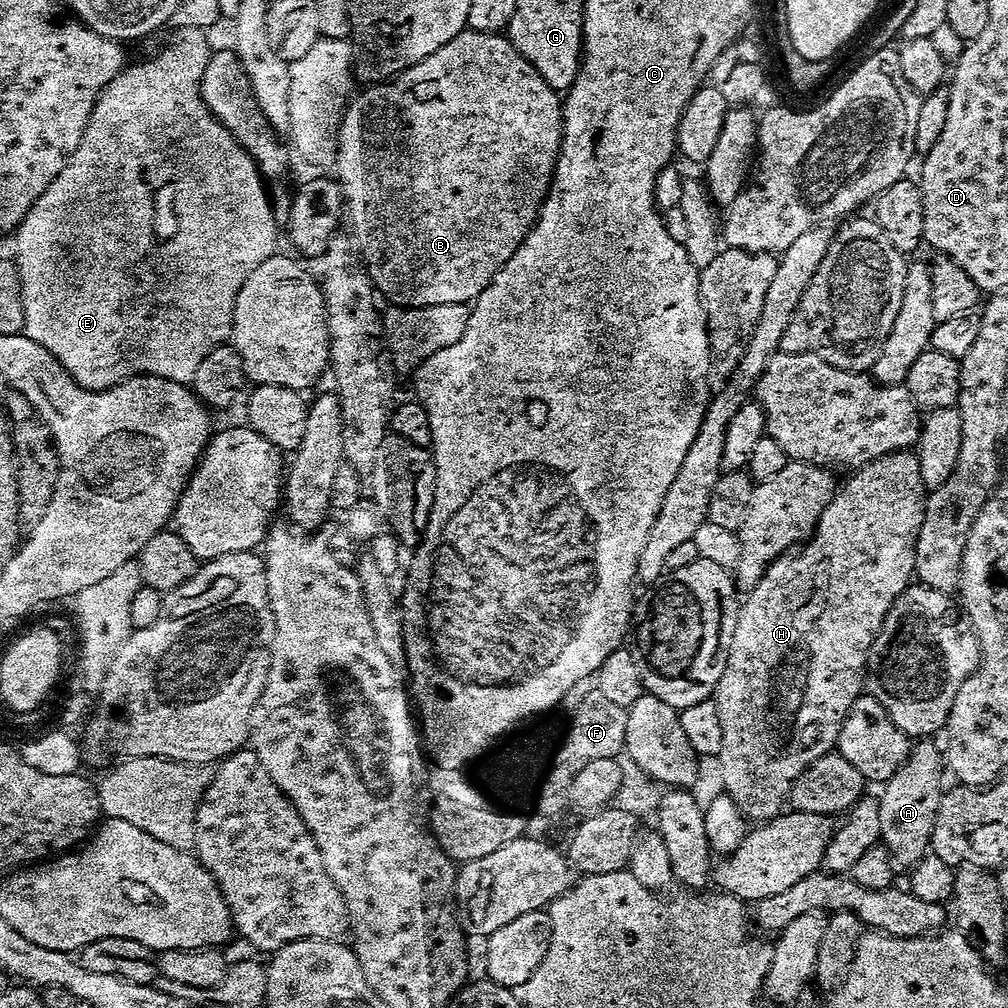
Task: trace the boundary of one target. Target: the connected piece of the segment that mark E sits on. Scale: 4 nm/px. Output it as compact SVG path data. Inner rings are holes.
M183 27L173 34L168 48L162 49L153 60L144 60L141 64L129 63L120 69L105 88L100 89L100 96L92 107L92 113L88 115L84 133L72 151L72 157L64 163L58 178L54 178L54 182L50 182L50 186L46 186L43 194L36 199L34 206L30 206L24 221L14 232L14 263L20 275L24 303L23 335L50 350L50 354L56 356L58 363L70 373L74 382L91 392L113 388L132 376L160 376L163 380L173 380L179 384L191 382L202 358L206 358L214 346L225 343L231 337L235 299L242 284L250 272L257 269L260 262L270 258L278 248L278 221L272 212L269 189L256 167L256 161L219 122L204 125L204 119L210 116L204 106L204 99L200 97L200 79L204 76L206 59L205 33L199 28ZM204 136L208 140L216 136L216 144L207 144Z

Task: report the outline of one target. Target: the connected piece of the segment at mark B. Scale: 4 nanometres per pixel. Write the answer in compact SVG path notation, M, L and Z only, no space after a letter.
M459 32L450 38L450 42L434 50L434 54L422 58L417 64L408 64L393 80L385 84L372 84L365 92L356 92L344 110L339 132L336 133L334 172L346 201L347 219L352 219L352 228L356 231L355 243L377 293L401 308L438 306L446 302L468 304L475 301L476 296L482 294L482 290L492 281L496 271L508 261L510 254L518 250L531 230L540 207L549 199L552 173L556 170L560 139L563 136L564 114L557 89L549 86L507 35L500 32Z

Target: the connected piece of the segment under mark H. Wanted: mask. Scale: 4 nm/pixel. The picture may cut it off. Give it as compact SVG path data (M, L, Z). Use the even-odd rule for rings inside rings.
M915 451L887 452L884 456L876 457L875 460L861 463L856 470L857 472L845 484L843 481L839 485L836 495L832 497L832 501L824 507L822 514L816 519L816 526L813 528L811 536L803 541L802 547L799 550L789 550L783 556L777 556L762 574L760 581L754 587L747 589L745 596L748 597L742 600L735 613L735 615L737 614L736 621L733 624L731 621L730 624L722 678L714 693L714 699L718 706L718 718L722 718L722 746L718 763L720 763L720 780L724 783L723 791L730 798L734 798L740 811L752 822L771 820L773 816L777 815L782 808L780 803L785 803L788 789L796 780L797 774L807 768L809 764L813 764L817 757L825 756L827 752L835 749L836 739L842 730L842 722L846 718L850 706L857 696L861 695L866 684L864 663L869 663L870 660L872 637L880 629L884 615L890 610L894 598L898 598L898 594L908 587L916 571L916 543L918 542L918 530L922 526L924 517L926 489L922 482Z

